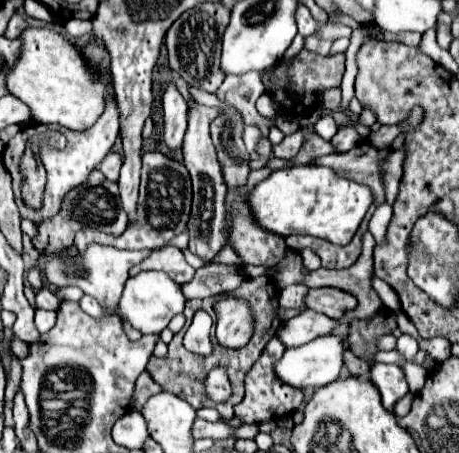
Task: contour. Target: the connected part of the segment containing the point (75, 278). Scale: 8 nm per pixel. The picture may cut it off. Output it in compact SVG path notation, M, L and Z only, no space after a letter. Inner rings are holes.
M97 243L89 245L87 251L83 251L83 253L79 253L75 247L71 247L57 255L45 255L45 261L41 263L41 273L49 285L55 285L55 287L75 285L75 287L83 289L83 293L99 299L99 303L103 303L109 311L113 311L121 297L123 285L127 281L127 271L133 265L141 263L143 257L147 257L149 253L151 251L121 251L115 247L97 245Z

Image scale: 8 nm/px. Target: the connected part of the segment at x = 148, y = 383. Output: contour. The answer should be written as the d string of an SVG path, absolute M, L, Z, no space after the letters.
M143 371L135 383L135 399L137 399L137 411L141 411L141 405L155 393L159 393L161 387L153 381L149 371Z

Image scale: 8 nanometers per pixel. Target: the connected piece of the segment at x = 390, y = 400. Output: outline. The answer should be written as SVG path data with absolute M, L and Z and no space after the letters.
M375 363L371 367L369 379L375 383L375 387L381 393L383 407L387 411L393 411L393 405L409 393L409 385L405 381L405 373L399 365L387 365L387 363Z

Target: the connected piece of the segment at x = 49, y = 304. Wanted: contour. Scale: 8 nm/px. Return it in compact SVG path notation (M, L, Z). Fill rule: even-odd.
M41 287L37 291L35 303L37 303L37 309L53 309L55 311L59 307L59 301L57 301L57 297L53 295L53 291L49 287Z

